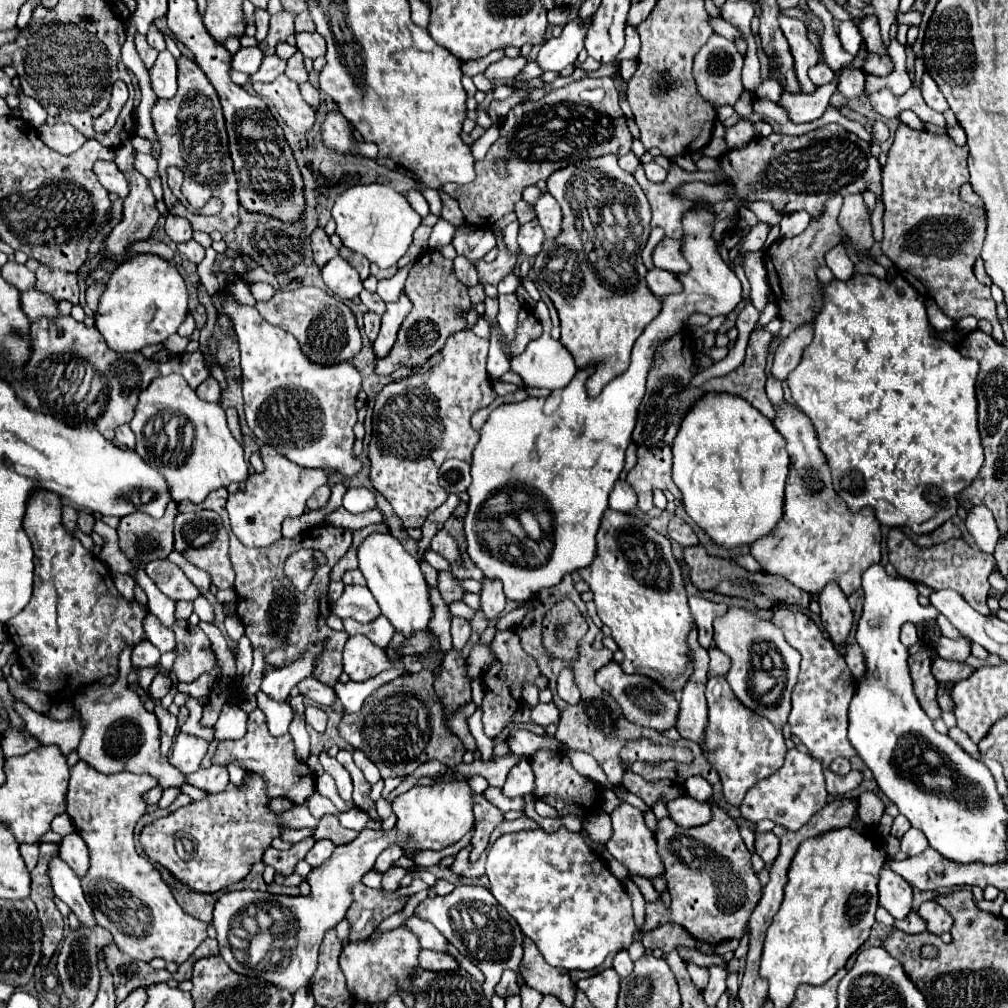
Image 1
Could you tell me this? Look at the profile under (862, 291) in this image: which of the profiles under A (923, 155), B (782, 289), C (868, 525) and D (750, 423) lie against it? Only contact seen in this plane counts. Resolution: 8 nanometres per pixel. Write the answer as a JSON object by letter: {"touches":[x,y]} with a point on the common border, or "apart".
{"A":{"touches":[912,285]},"B":{"touches":[819,302]},"C":{"touches":[829,469]},"D":"apart"}

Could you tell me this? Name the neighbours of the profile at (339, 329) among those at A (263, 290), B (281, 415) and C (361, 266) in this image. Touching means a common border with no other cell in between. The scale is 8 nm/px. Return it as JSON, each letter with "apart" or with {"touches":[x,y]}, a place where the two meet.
{"A":{"touches":[267,299]},"B":{"touches":[297,340]},"C":"apart"}

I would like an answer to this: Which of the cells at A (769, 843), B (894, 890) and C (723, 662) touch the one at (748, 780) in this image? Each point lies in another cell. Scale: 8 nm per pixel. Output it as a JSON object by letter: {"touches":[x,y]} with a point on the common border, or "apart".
{"A":"apart","B":"apart","C":{"touches":[716,676]}}

